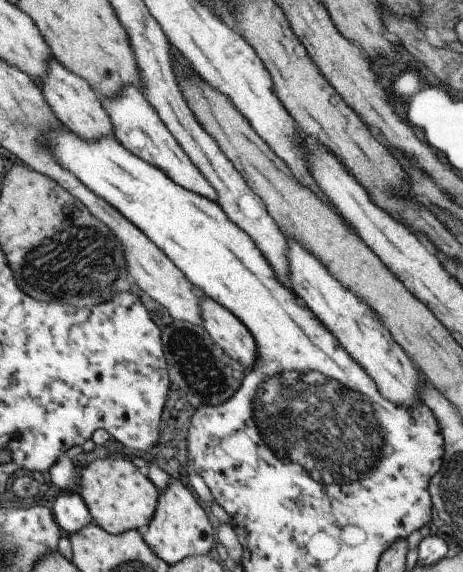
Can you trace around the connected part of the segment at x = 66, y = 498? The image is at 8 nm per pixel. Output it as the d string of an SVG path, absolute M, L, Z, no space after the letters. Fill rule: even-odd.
M61 492L55 498L52 512L58 526L70 534L92 522L90 511L78 492Z

